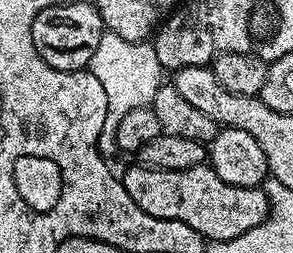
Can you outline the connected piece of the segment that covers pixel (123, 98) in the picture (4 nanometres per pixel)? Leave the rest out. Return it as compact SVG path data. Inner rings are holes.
M107 30L99 38L99 47L93 55L91 74L99 78L99 83L103 85L103 94L107 94L107 118L103 122L99 147L102 156L112 158L119 152L117 147L119 122L131 110L152 105L155 90L159 90L163 83L161 77L163 69L152 43L119 38L119 34Z

